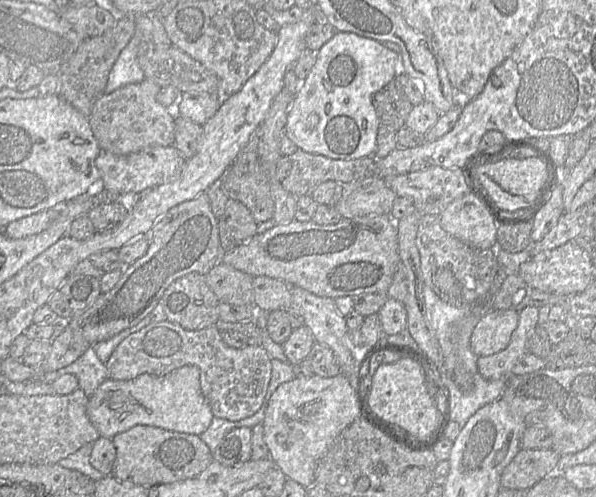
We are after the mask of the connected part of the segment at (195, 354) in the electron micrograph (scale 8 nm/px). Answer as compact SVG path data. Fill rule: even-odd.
M168 320L151 322L141 330L126 337L113 351L105 363L108 377L113 380L131 380L142 374L164 376L183 367L193 365L200 370L201 392L215 417L239 421L255 414L262 406L272 373L271 359L262 346L246 345L232 348L226 345L215 325L202 330L186 330Z

